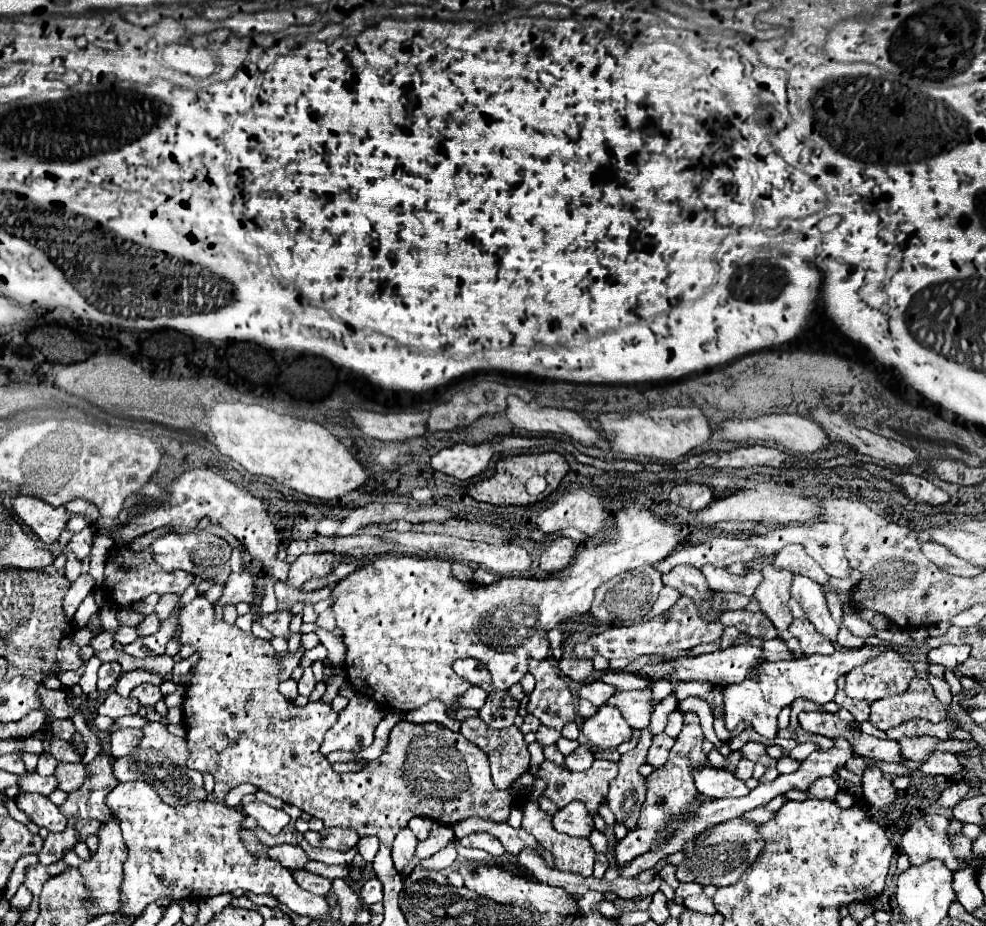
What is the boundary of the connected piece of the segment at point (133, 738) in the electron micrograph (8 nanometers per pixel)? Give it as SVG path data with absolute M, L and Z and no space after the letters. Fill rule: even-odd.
M141 728L117 730L111 736L111 756L121 758L121 756L131 754L135 750L135 746L139 746L141 740L143 740L143 730Z

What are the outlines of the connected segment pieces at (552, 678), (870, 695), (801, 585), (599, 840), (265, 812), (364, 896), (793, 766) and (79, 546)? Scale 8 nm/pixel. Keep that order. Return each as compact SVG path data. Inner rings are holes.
M549 658L529 662L529 672L535 676L535 690L531 692L527 710L537 716L545 726L561 730L567 722L575 720L573 696L565 678L557 672Z
M885 650L875 660L853 668L845 676L845 692L851 698L875 702L879 698L907 690L913 676L915 670L911 662L907 662L895 650Z
M793 574L793 584L791 584L791 596L799 602L803 612L807 614L807 620L829 640L835 642L837 636L837 624L833 622L827 604L825 604L825 594L817 582L811 578Z
M593 830L593 832L591 832L591 836L589 836L589 840L591 840L593 848L595 848L599 854L607 854L609 840L607 840L607 836L605 836L603 832L599 832L599 830Z
M263 802L245 804L243 812L248 816L253 816L257 820L259 828L263 828L271 836L279 834L291 820L283 810L277 810L277 808L269 806L269 804L263 804Z
M369 878L369 880L361 886L361 890L359 890L359 898L361 898L361 902L367 904L367 906L371 906L371 904L375 904L375 902L381 902L381 900L383 900L383 888L381 888L379 880L377 880L377 878Z
M783 756L777 760L777 770L779 774L789 774L789 772L795 772L799 768L799 760L793 760L789 756Z
M87 526L87 528L83 528L81 532L73 534L73 538L71 538L69 544L67 544L67 550L71 550L79 560L83 560L83 558L89 554L91 544L93 544L93 532L91 532L91 528Z

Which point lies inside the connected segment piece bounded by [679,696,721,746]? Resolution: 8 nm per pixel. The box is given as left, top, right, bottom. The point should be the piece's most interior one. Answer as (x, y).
(695, 703)

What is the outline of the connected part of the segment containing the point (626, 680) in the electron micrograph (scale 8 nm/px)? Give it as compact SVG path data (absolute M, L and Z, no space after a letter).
M605 670L599 680L617 686L619 690L635 690L635 688L651 688L653 684L645 678L637 678L635 674L629 672L613 672L613 670Z

